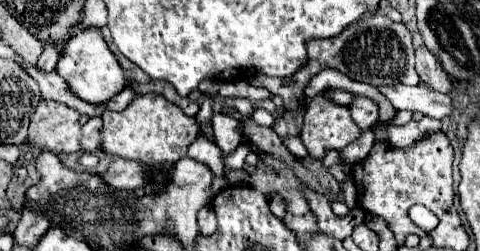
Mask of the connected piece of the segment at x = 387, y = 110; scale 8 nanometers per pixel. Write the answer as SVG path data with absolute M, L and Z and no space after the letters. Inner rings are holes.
M326 68L313 76L304 93L306 97L313 98L328 88L341 89L378 102L380 104L380 120L388 120L388 118L392 118L396 114L392 104L379 92L377 87L354 81L335 69Z

